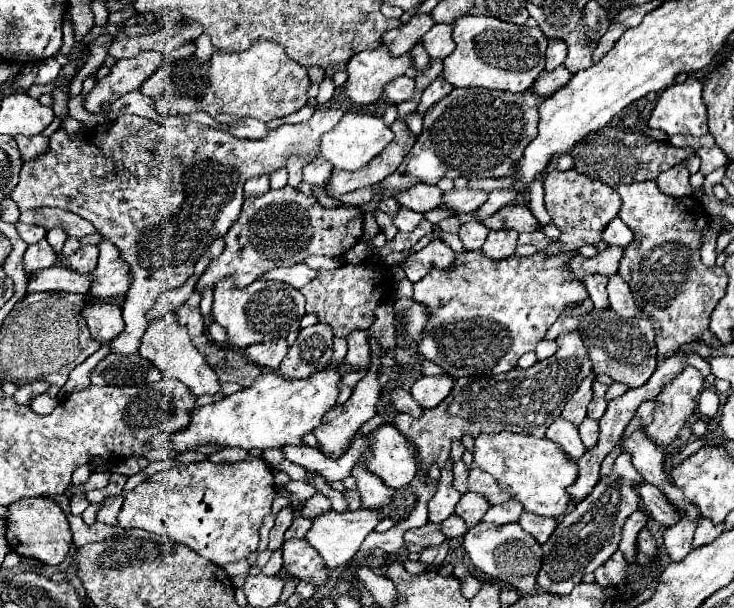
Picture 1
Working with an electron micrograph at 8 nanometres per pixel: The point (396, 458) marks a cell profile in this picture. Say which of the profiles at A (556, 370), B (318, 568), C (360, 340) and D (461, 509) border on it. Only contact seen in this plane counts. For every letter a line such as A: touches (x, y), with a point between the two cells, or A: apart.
A: touches (409, 442)
B: apart
C: apart
D: apart

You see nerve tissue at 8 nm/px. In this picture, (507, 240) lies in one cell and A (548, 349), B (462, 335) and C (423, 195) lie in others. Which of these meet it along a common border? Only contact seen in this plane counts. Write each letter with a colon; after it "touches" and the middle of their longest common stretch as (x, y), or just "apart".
A: apart
B: touches (494, 260)
C: apart

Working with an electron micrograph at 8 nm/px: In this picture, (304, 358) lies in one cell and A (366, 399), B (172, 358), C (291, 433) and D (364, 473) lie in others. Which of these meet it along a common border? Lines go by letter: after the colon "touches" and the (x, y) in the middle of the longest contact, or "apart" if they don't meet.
A: apart
B: apart
C: touches (302, 378)
D: apart

